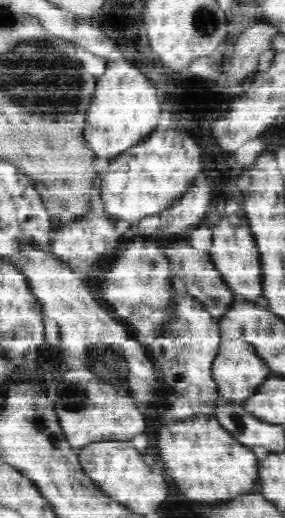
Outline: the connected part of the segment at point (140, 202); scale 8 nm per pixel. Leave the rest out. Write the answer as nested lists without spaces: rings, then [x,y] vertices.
[[[155,130],[155,134],[151,134],[151,138],[146,138],[145,141],[140,142],[137,146],[134,146],[133,149],[126,150],[122,152],[118,157],[115,157],[110,161],[110,165],[107,167],[106,171],[103,173],[103,178],[101,178],[101,198],[103,198],[105,210],[111,214],[111,218],[116,222],[127,221],[130,224],[135,222],[135,225],[141,218],[145,216],[153,216],[153,214],[165,213],[166,210],[169,210],[173,205],[177,205],[181,198],[185,197],[187,190],[191,190],[197,184],[197,180],[203,180],[203,178],[197,178],[201,176],[201,172],[205,170],[205,162],[203,162],[203,150],[201,146],[195,142],[195,138],[191,138],[189,134],[183,134],[183,132],[177,132],[177,130]]]

